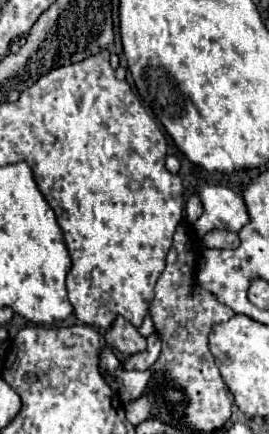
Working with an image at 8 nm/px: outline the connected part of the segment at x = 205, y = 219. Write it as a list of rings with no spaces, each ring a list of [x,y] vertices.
[[[197,184],[195,194],[203,202],[203,214],[191,226],[199,238],[209,232],[209,228],[229,228],[239,232],[247,224],[249,216],[245,212],[245,202],[231,188]]]

